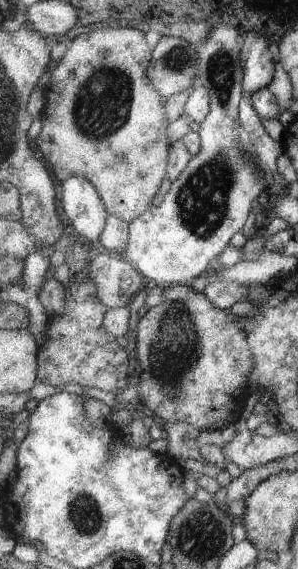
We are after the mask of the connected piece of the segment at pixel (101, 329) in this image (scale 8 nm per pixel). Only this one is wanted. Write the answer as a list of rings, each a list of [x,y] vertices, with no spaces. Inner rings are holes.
[[[72,278],[66,289],[66,307],[63,316],[51,317],[47,340],[39,345],[38,381],[60,389],[64,383],[77,383],[84,388],[96,387],[118,395],[126,389],[132,376],[128,373],[128,353],[116,336],[105,326],[109,307],[101,300],[97,283]]]

